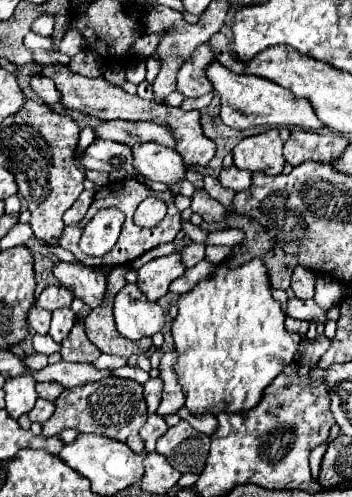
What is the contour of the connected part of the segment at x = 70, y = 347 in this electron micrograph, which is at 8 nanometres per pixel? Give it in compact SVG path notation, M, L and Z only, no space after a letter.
M77 320L69 336L61 342L61 356L67 362L95 362L99 358L99 348L91 344L85 336L83 320Z

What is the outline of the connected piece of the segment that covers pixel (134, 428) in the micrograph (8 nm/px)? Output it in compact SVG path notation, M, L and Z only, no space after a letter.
M105 378L97 384L85 384L77 388L63 390L63 394L55 400L55 414L49 422L43 424L43 436L57 436L65 428L73 428L77 432L101 434L113 440L127 444L133 452L143 452L143 440L139 436L141 426L147 422L147 404L143 400L143 386L135 380L125 378Z

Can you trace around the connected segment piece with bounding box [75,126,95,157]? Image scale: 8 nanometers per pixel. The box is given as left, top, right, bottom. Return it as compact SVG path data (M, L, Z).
M86 126L79 134L79 142L75 152L75 157L81 156L83 151L94 141L95 135L93 134L92 127Z

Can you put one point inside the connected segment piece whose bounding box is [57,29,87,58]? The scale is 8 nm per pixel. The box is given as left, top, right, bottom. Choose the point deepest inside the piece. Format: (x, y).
(72, 43)

